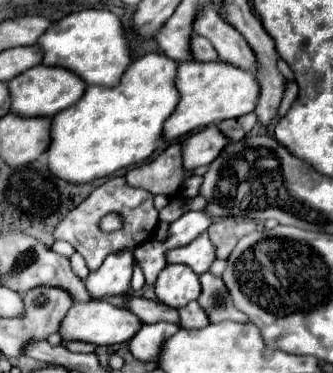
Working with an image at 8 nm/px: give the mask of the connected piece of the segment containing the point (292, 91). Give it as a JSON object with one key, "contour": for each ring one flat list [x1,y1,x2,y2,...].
{"contour":[[288,82,288,84,286,84,286,94,284,94,284,100,282,100,282,106,280,106,280,118,286,116,286,112,290,110,292,102,296,100,296,96,298,96,298,86,296,86,296,82]]}

